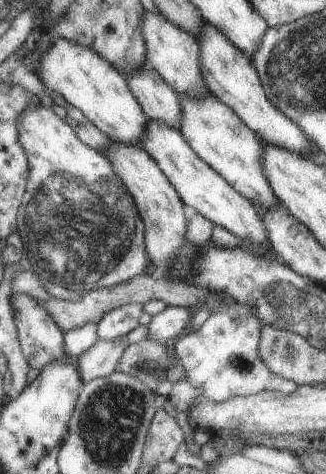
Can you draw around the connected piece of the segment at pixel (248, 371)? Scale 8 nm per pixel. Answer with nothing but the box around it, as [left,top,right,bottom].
[168,297,297,414]

